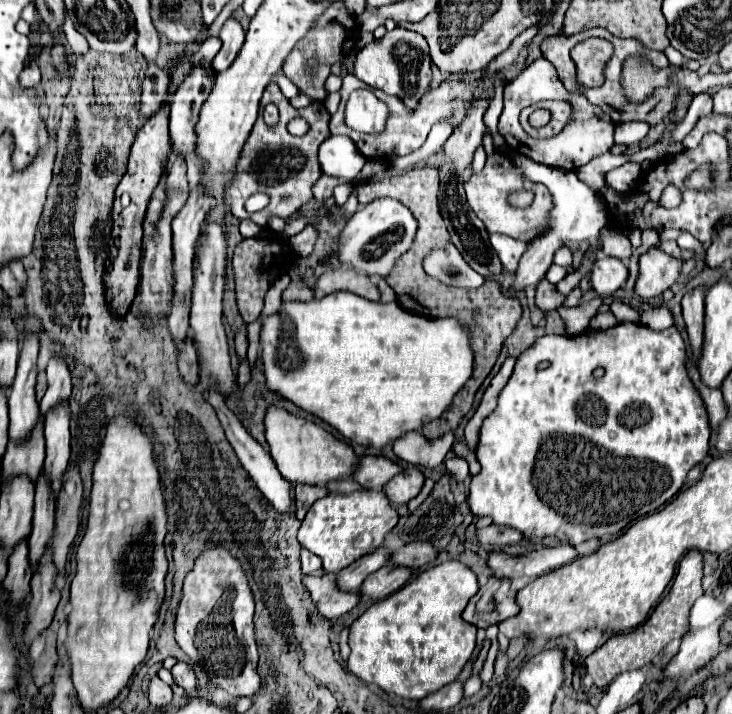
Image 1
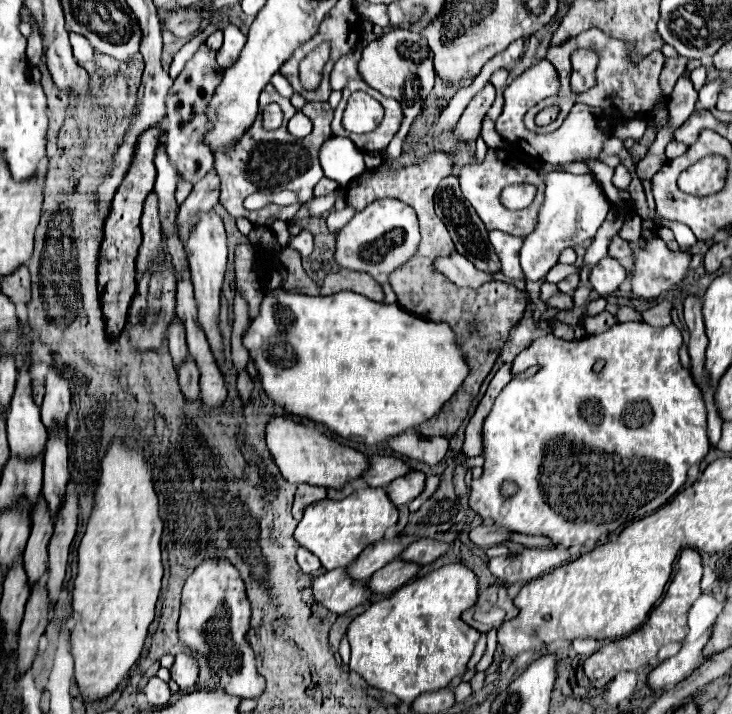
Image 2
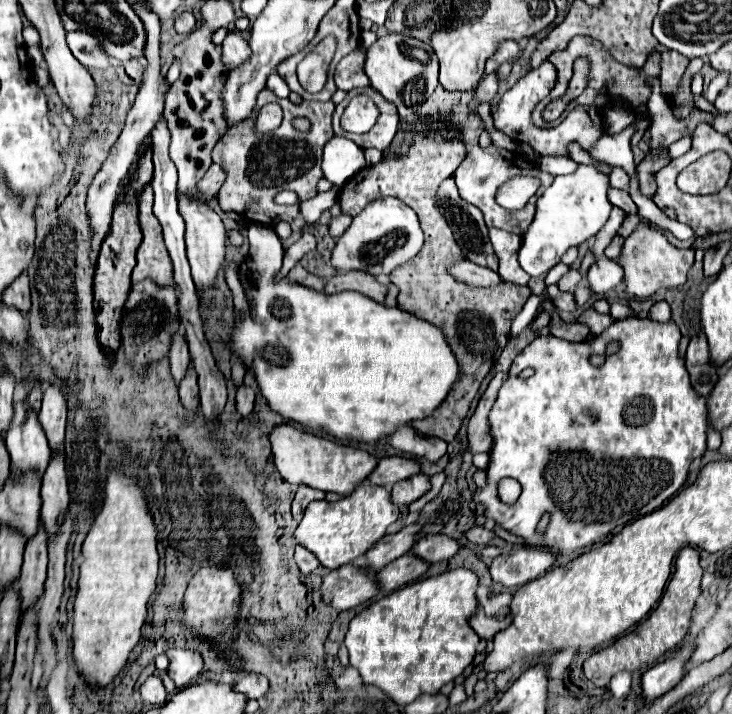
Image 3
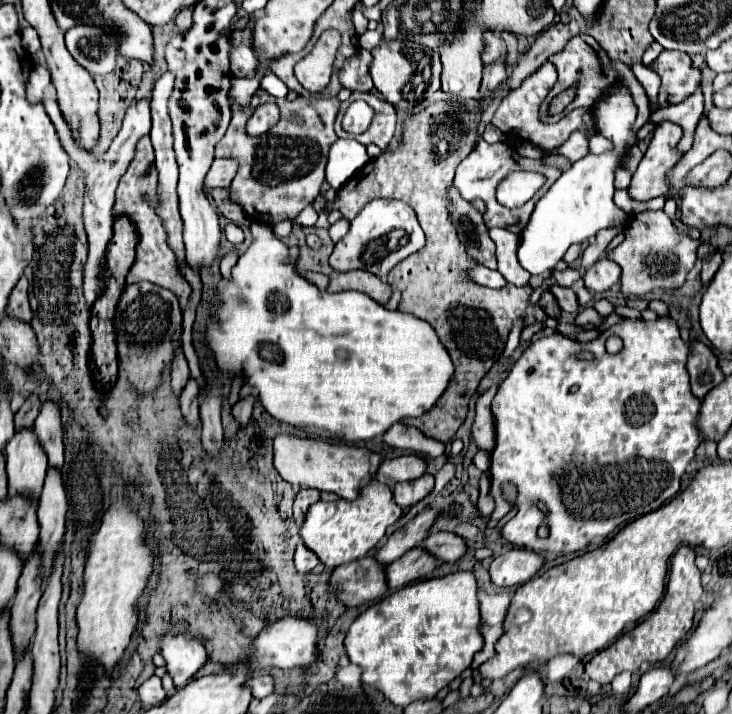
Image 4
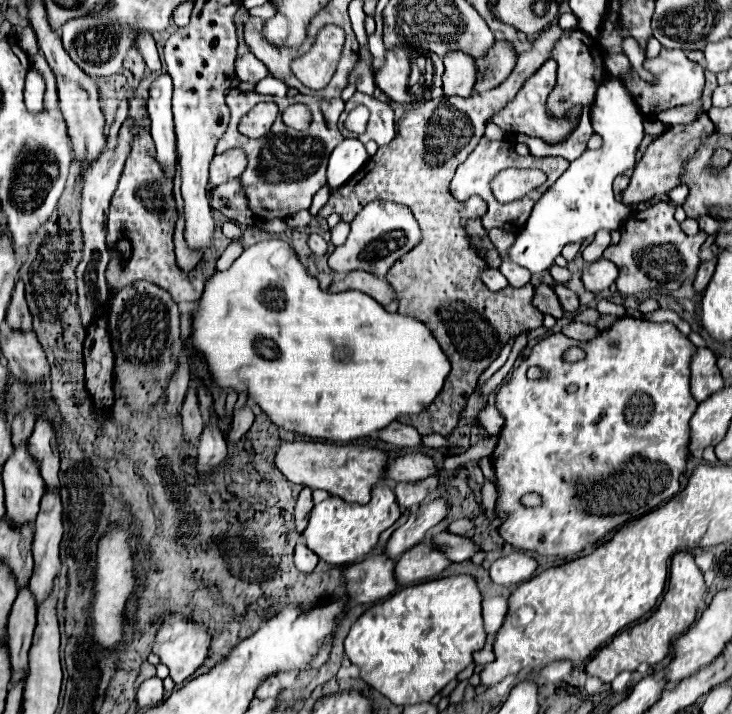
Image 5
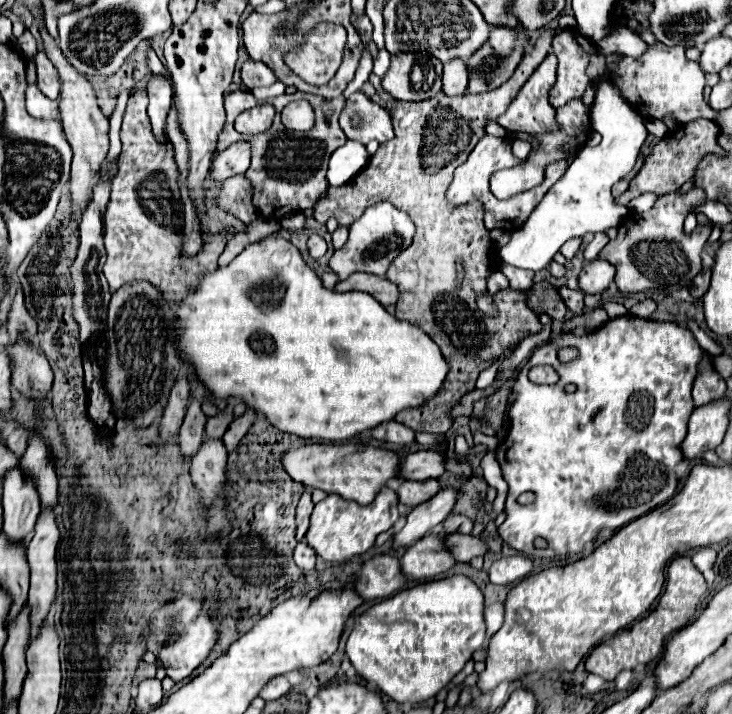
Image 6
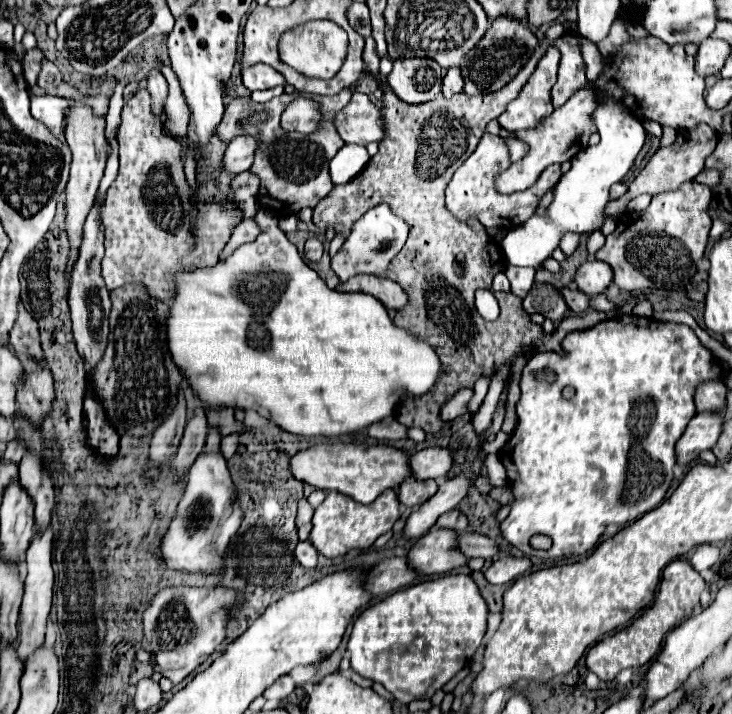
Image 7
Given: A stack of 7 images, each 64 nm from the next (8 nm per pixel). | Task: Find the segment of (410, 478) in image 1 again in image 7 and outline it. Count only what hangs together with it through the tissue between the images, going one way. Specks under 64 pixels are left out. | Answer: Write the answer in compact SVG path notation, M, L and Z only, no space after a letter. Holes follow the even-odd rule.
M412 478L400 484L398 498L406 506L418 506L428 498L432 498L436 494L436 488L438 488L436 482L418 482L416 478Z

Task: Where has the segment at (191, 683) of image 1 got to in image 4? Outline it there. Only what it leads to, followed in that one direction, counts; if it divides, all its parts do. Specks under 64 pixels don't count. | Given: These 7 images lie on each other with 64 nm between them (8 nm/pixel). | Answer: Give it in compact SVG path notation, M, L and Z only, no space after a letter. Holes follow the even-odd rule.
M166 634L160 642L160 654L178 688L186 686L208 660L202 640L186 638L182 634Z

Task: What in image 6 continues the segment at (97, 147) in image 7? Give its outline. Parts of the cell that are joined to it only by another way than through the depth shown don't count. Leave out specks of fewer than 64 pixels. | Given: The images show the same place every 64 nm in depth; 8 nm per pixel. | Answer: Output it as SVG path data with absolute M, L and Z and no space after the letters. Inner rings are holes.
M42 30L42 40L44 40L44 46L46 46L48 58L54 62L54 66L58 68L60 78L62 78L62 96L60 96L62 128L64 128L66 140L72 146L72 152L74 152L72 176L70 176L70 198L72 198L72 212L74 212L72 214L72 224L80 226L82 212L88 206L92 188L98 182L98 172L100 172L98 166L104 164L106 154L108 154L108 118L98 108L98 102L96 102L96 96L92 92L90 82L66 62L66 58L62 56L62 52L56 46L56 40L46 30Z

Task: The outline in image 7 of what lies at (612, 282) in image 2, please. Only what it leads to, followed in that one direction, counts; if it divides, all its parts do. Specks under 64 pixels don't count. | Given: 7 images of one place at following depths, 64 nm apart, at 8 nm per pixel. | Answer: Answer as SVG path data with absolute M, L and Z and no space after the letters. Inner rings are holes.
M598 260L584 262L576 270L574 282L580 292L584 292L588 296L596 296L596 294L602 294L612 284L612 270L610 270L610 266L606 266L604 262L598 262Z

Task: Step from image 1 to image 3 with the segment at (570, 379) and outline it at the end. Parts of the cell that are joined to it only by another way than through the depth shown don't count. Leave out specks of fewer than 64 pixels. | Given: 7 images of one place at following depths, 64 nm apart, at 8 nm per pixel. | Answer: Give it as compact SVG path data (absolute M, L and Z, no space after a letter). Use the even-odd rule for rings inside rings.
M626 318L626 320L614 322L614 326L606 328L600 336L586 340L586 342L568 342L568 340L562 340L556 336L538 336L530 346L526 346L522 350L522 354L518 354L516 360L512 362L508 378L502 384L498 398L496 398L496 404L490 412L490 434L492 434L494 442L492 442L490 462L488 462L488 470L486 470L488 482L486 482L486 488L478 488L474 494L474 502L482 502L486 506L486 518L496 520L496 524L500 524L504 530L526 540L528 546L544 546L544 548L550 548L554 552L568 552L568 550L584 548L584 546L592 544L596 538L610 534L616 526L624 526L624 524L636 520L638 516L650 514L650 512L658 510L660 506L664 506L664 502L668 498L672 498L674 492L684 484L692 460L706 452L706 398L698 398L698 394L694 394L694 390L690 386L690 378L688 378L684 360L678 356L680 338L682 338L682 334L672 320L670 322L654 322L654 320ZM610 340L620 340L622 346L616 354L606 356L606 346ZM590 354L606 356L606 362L602 366L592 366L588 360ZM524 368L534 368L534 374L530 378L520 378L520 372ZM502 478L514 478L522 486L522 494L520 494L518 502L512 506L500 502L500 498L498 498L496 488L498 488L498 482ZM544 512L550 512L550 524L548 524L546 534L540 536L540 534L536 534L536 526L538 526Z

